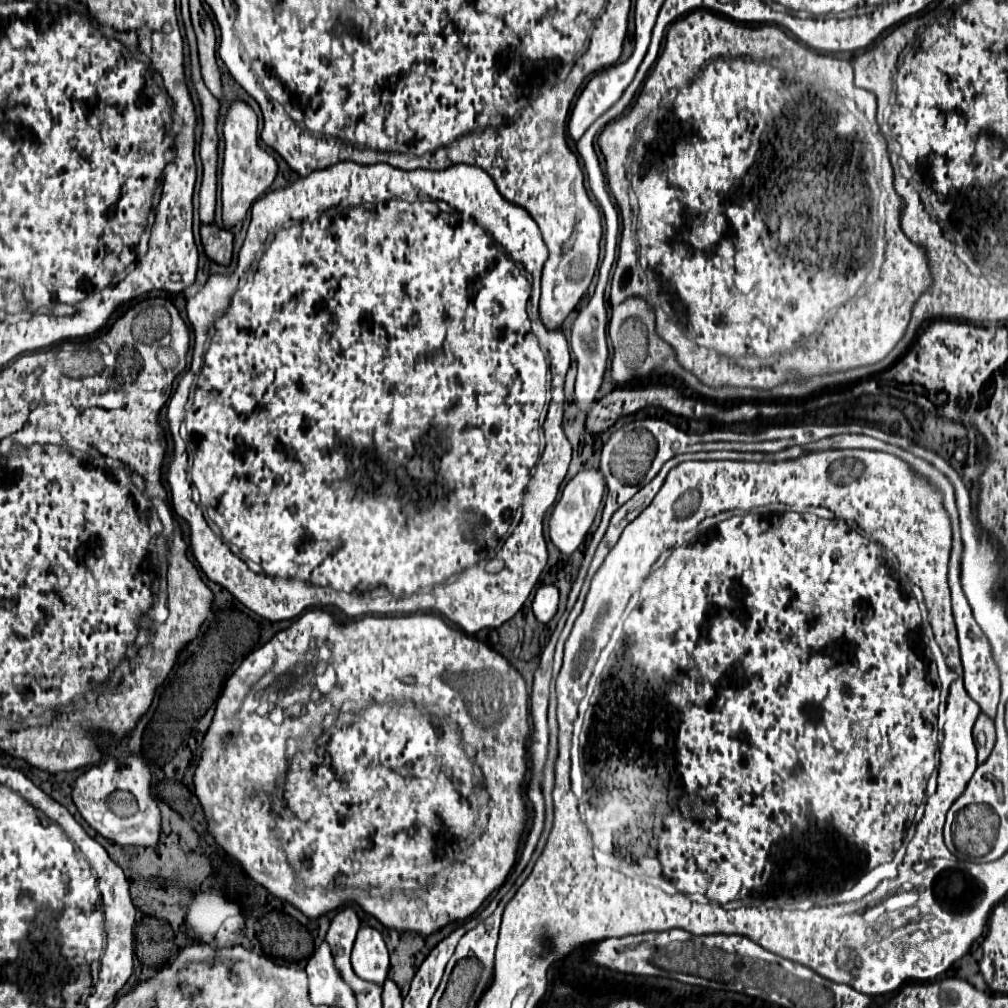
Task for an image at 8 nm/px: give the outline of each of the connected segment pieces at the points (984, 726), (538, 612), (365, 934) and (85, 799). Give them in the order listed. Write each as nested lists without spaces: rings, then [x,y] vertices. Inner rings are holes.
[[[979,715],[979,719],[975,721],[973,727],[973,735],[975,735],[975,747],[977,747],[977,763],[981,765],[993,745],[995,745],[995,727],[993,727],[993,719],[987,719],[987,715]]]
[[[541,585],[533,599],[533,613],[539,621],[547,623],[557,613],[559,589],[555,585]]]
[[[361,927],[351,953],[353,971],[365,979],[383,985],[389,971],[389,953],[381,933],[373,927]]]
[[[129,753],[123,757],[115,757],[115,755],[105,755],[105,759],[101,763],[97,763],[95,767],[87,769],[85,773],[81,773],[75,779],[73,785],[73,803],[77,807],[77,811],[81,813],[81,817],[105,839],[111,839],[113,843],[127,847],[127,845],[137,845],[137,847],[151,847],[157,851],[159,845],[159,835],[161,835],[161,811],[157,807],[157,801],[151,795],[151,769],[149,763],[145,761],[145,757],[141,753]],[[115,789],[125,789],[131,791],[137,797],[139,803],[139,811],[133,817],[117,817],[113,815],[107,805],[105,799],[111,791]]]

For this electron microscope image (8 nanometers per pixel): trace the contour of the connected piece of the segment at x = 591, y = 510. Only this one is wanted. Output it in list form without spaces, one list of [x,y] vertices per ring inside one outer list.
[[[583,467],[563,489],[561,501],[555,505],[551,519],[549,519],[549,537],[553,545],[563,551],[565,555],[571,555],[583,541],[585,535],[597,515],[597,509],[601,505],[601,497],[605,491],[605,477],[599,469],[593,467]]]

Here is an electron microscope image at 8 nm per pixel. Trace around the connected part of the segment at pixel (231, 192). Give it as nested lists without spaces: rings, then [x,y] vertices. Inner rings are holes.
[[[241,99],[229,101],[229,109],[223,123],[225,155],[221,169],[221,201],[223,201],[223,221],[227,227],[233,227],[245,217],[249,207],[257,197],[261,197],[277,175],[275,159],[257,143],[257,115]]]

